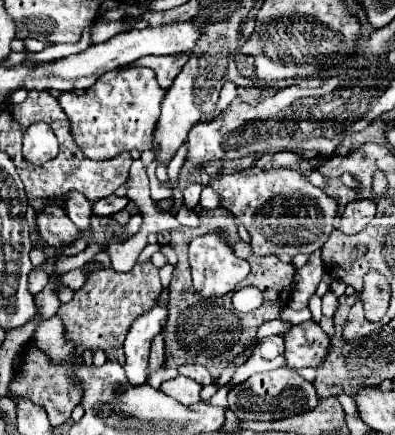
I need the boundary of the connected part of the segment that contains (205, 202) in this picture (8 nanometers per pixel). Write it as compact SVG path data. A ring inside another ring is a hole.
M204 186L202 196L200 196L200 204L202 204L202 208L204 208L204 210L218 208L218 194L216 194L210 186Z

